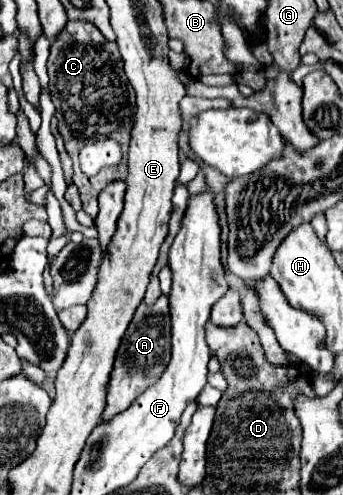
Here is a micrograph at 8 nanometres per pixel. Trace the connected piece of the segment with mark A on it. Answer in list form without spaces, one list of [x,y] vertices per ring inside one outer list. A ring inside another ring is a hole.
[[[160,296],[160,300],[154,306],[146,306],[144,302],[138,306],[132,324],[128,326],[122,344],[118,348],[118,356],[114,362],[114,370],[110,372],[110,382],[108,382],[108,398],[106,398],[106,408],[102,414],[102,422],[108,422],[112,416],[124,412],[148,384],[154,384],[164,368],[168,366],[170,360],[170,312],[168,312],[168,298]]]

